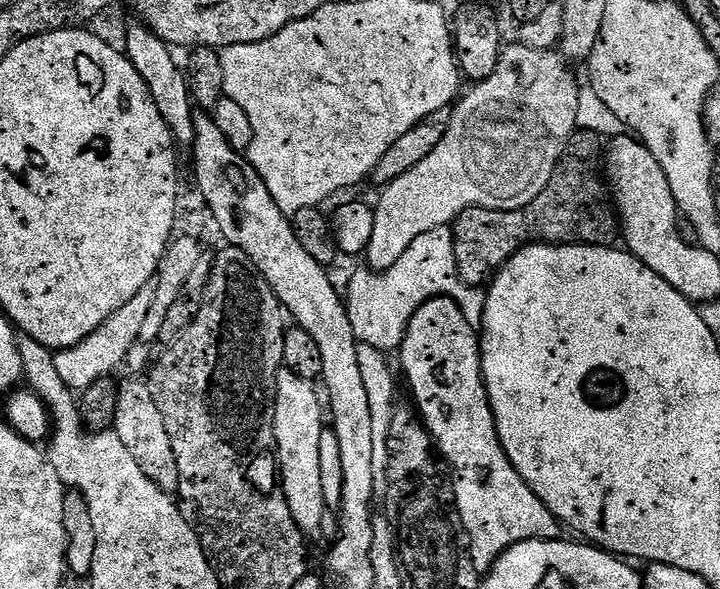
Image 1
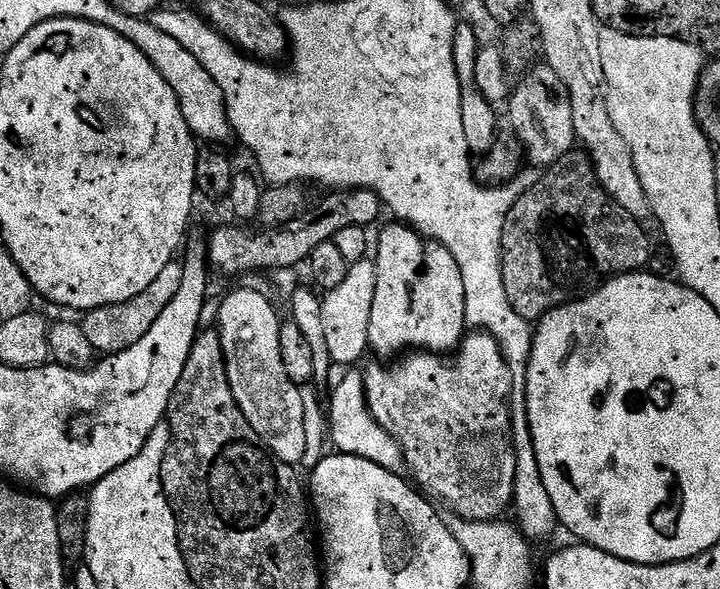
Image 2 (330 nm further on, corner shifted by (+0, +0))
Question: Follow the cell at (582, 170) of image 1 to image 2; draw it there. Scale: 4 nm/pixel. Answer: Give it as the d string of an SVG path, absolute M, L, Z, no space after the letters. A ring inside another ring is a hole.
M583 150L567 152L558 163L551 165L541 180L536 180L517 200L511 201L512 209L506 214L502 230L502 282L506 285L506 298L514 306L514 314L523 320L538 322L546 313L563 304L587 296L613 276L625 272L647 269L652 256L652 240L641 221L622 210L598 182L592 159Z

